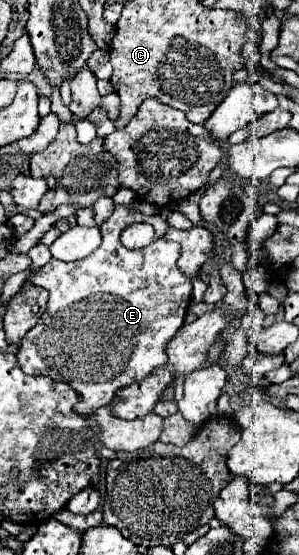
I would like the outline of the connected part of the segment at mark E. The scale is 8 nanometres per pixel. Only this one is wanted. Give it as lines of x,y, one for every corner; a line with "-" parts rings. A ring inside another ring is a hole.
114,205
114,213
100,225
102,243
94,253
72,263
52,259
32,277
32,283
44,287
50,293
50,299
44,315
22,339
22,345
18,347
18,363
24,373
40,373
54,381
66,379
74,383
76,387
72,389
80,395
78,413
94,413
98,407
110,403
118,389
166,363
166,343
182,327
188,305
192,303
192,283
176,265
180,245
164,239
166,229
168,223
160,219
160,215
144,215
128,205
-
132,223
150,223
156,241
142,249
126,249
120,241
120,233

